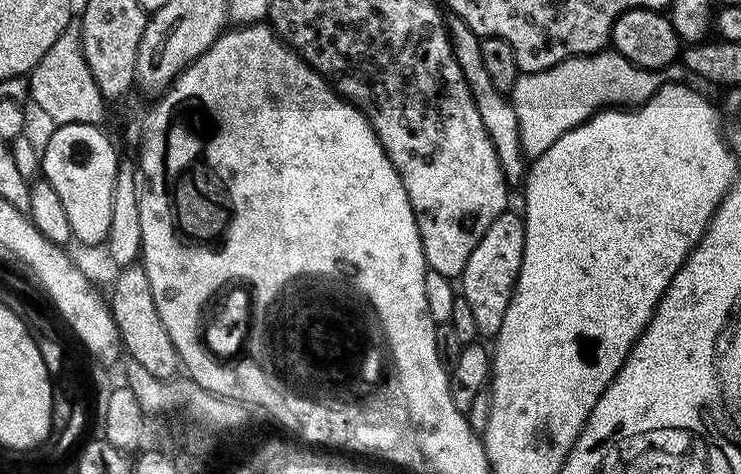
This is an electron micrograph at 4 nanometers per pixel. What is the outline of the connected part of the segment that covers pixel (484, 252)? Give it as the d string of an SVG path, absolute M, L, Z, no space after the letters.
M506 210L482 234L478 246L470 254L464 267L463 276L458 284L466 302L470 302L470 310L474 314L477 333L481 337L494 338L502 330L502 318L506 318L506 310L510 306L512 292L516 288L516 279L524 257L524 222L512 210Z

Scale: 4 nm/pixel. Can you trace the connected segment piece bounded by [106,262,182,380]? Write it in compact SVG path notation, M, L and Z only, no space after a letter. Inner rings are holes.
M135 262L117 272L120 273L112 280L112 293L106 296L106 303L112 309L127 359L138 362L138 366L154 374L154 378L172 380L175 372L182 368L180 355L174 342L170 342L170 334L166 334L166 326L162 326L162 318L158 318L158 306L154 306L154 294L150 294L150 278L146 278L146 270Z

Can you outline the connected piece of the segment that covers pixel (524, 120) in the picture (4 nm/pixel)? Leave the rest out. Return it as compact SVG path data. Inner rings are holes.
M614 50L596 52L592 56L573 56L571 60L564 60L548 68L545 72L530 72L521 75L510 93L514 110L518 114L518 130L522 138L525 157L535 158L542 155L562 134L574 130L579 124L584 124L595 112L613 106L639 106L646 103L651 96L655 96L660 85L665 83L663 71L651 72L645 68L634 66L626 58L622 58Z

